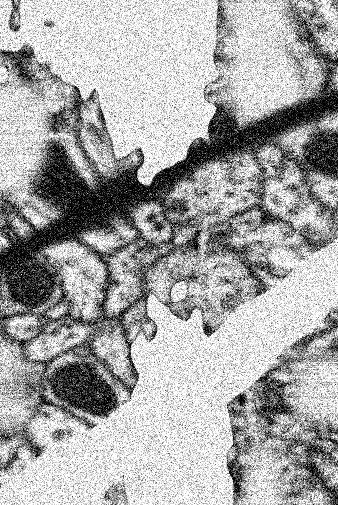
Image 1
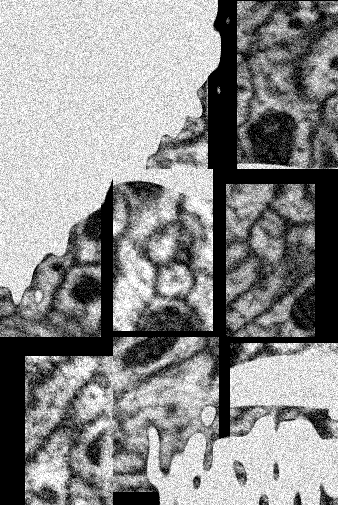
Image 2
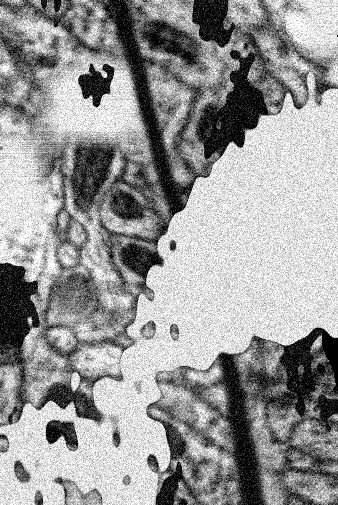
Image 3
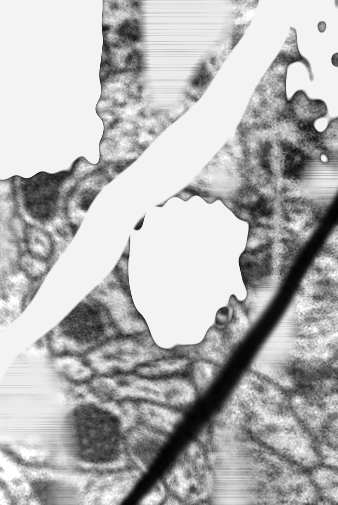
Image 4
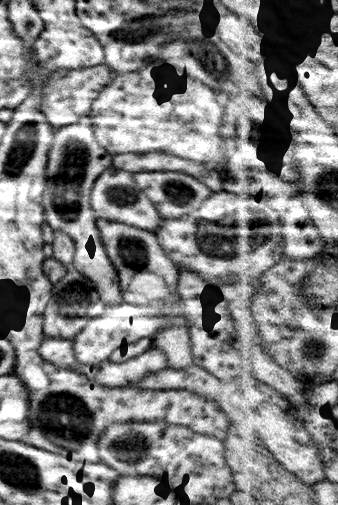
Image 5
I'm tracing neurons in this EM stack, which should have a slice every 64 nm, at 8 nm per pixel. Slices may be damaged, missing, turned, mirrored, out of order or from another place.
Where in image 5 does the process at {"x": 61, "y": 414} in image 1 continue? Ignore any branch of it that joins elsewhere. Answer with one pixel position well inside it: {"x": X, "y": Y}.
{"x": 143, "y": 498}

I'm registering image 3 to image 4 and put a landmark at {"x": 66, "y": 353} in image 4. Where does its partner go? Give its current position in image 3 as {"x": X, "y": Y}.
{"x": 61, "y": 322}

